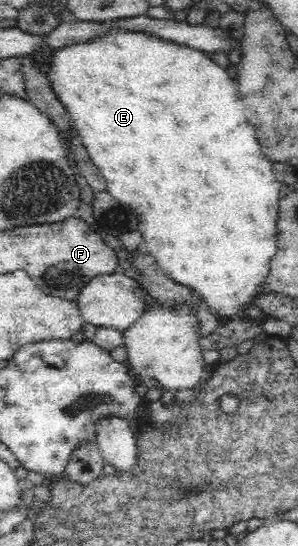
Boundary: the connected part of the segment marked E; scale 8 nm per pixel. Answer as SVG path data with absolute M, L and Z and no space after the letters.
M111 29L103 32L103 36L95 36L86 43L71 44L71 48L63 47L53 55L53 70L49 70L48 82L53 86L56 98L63 103L71 117L75 128L79 131L82 143L88 156L95 164L100 174L106 180L106 190L122 205L130 207L136 216L136 229L142 235L142 248L149 253L157 266L167 278L177 284L195 291L207 304L207 309L213 312L222 323L236 317L246 318L245 310L255 299L263 297L263 284L270 273L270 260L278 251L278 234L275 218L279 216L279 188L282 186L273 173L273 161L266 158L261 145L246 117L246 107L240 99L235 80L231 79L223 67L203 54L203 50L192 49L187 45L171 43L159 39L159 36L147 36L146 32L125 32Z

